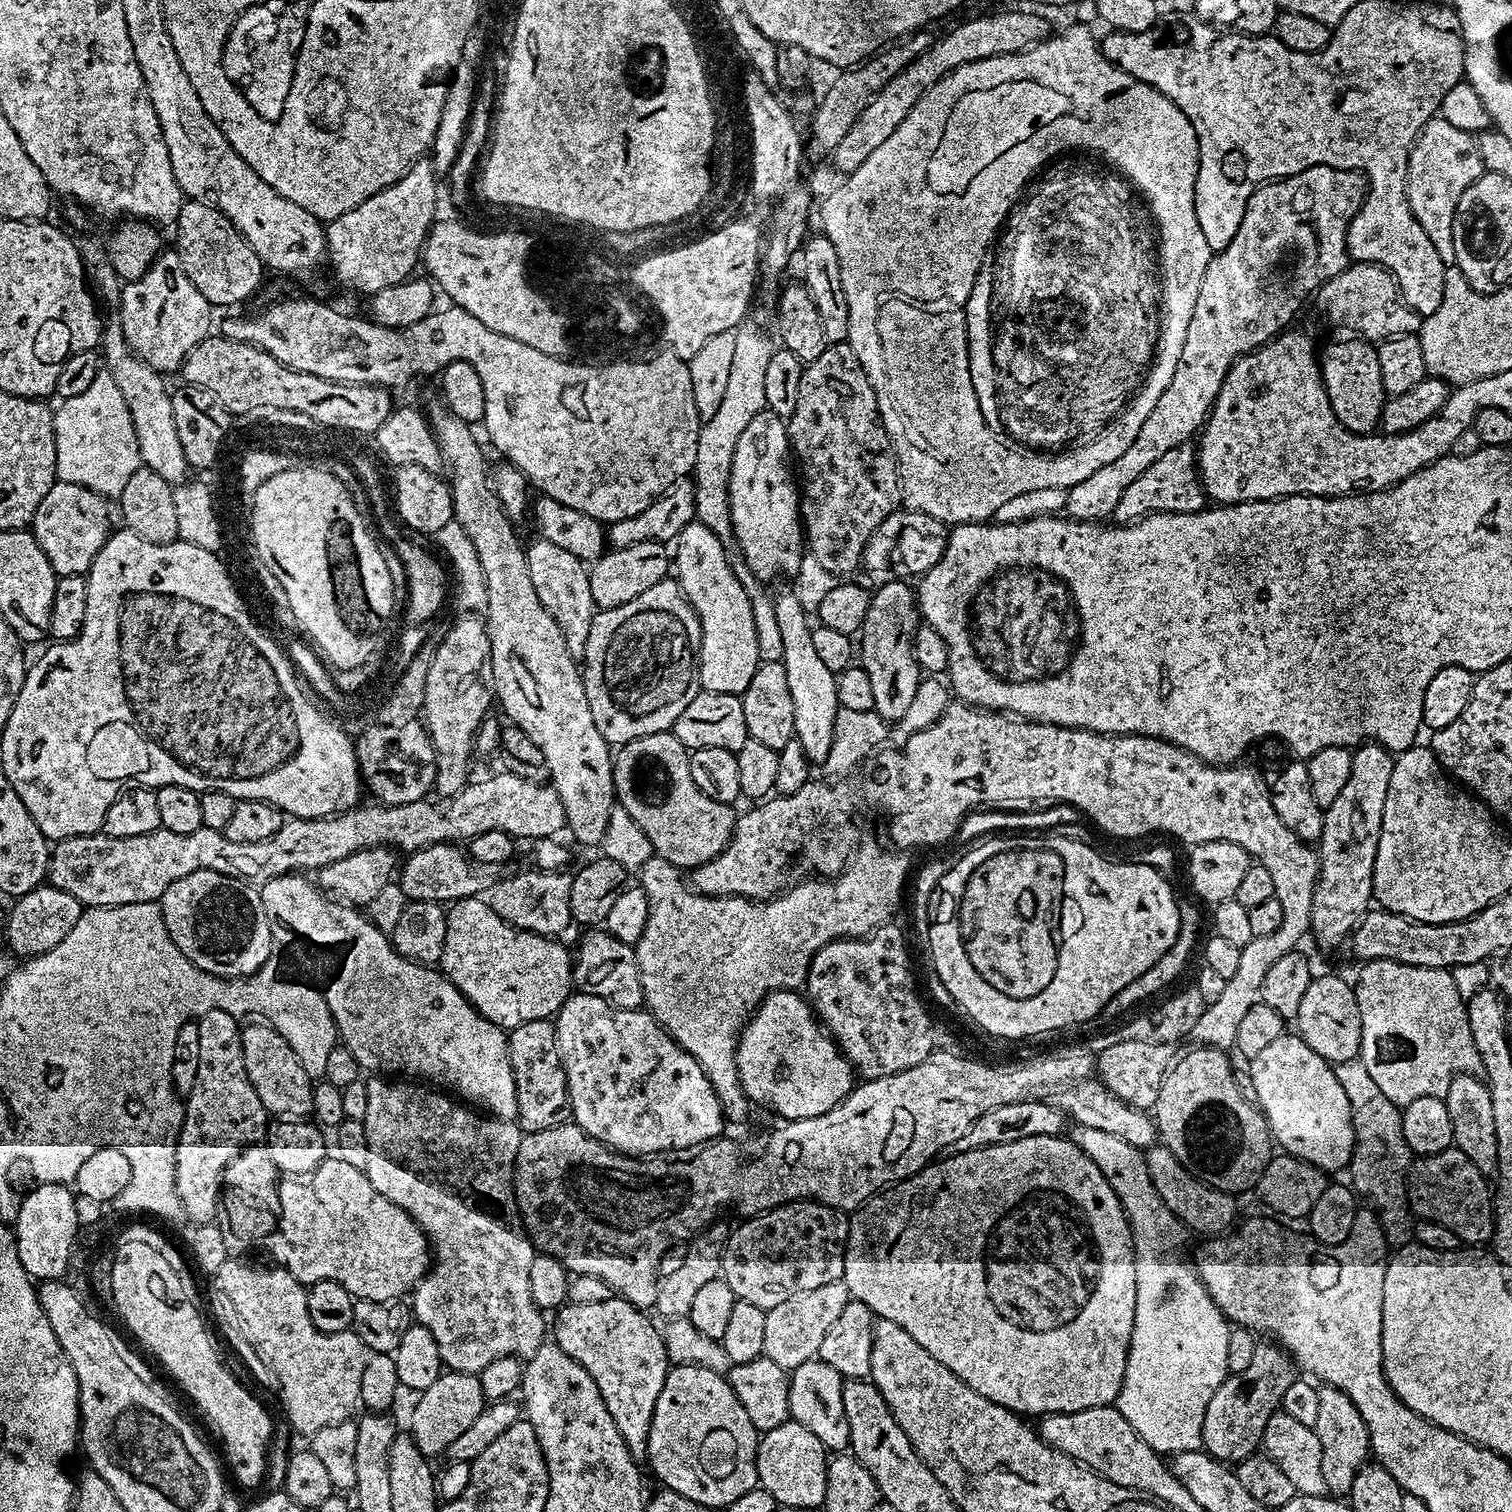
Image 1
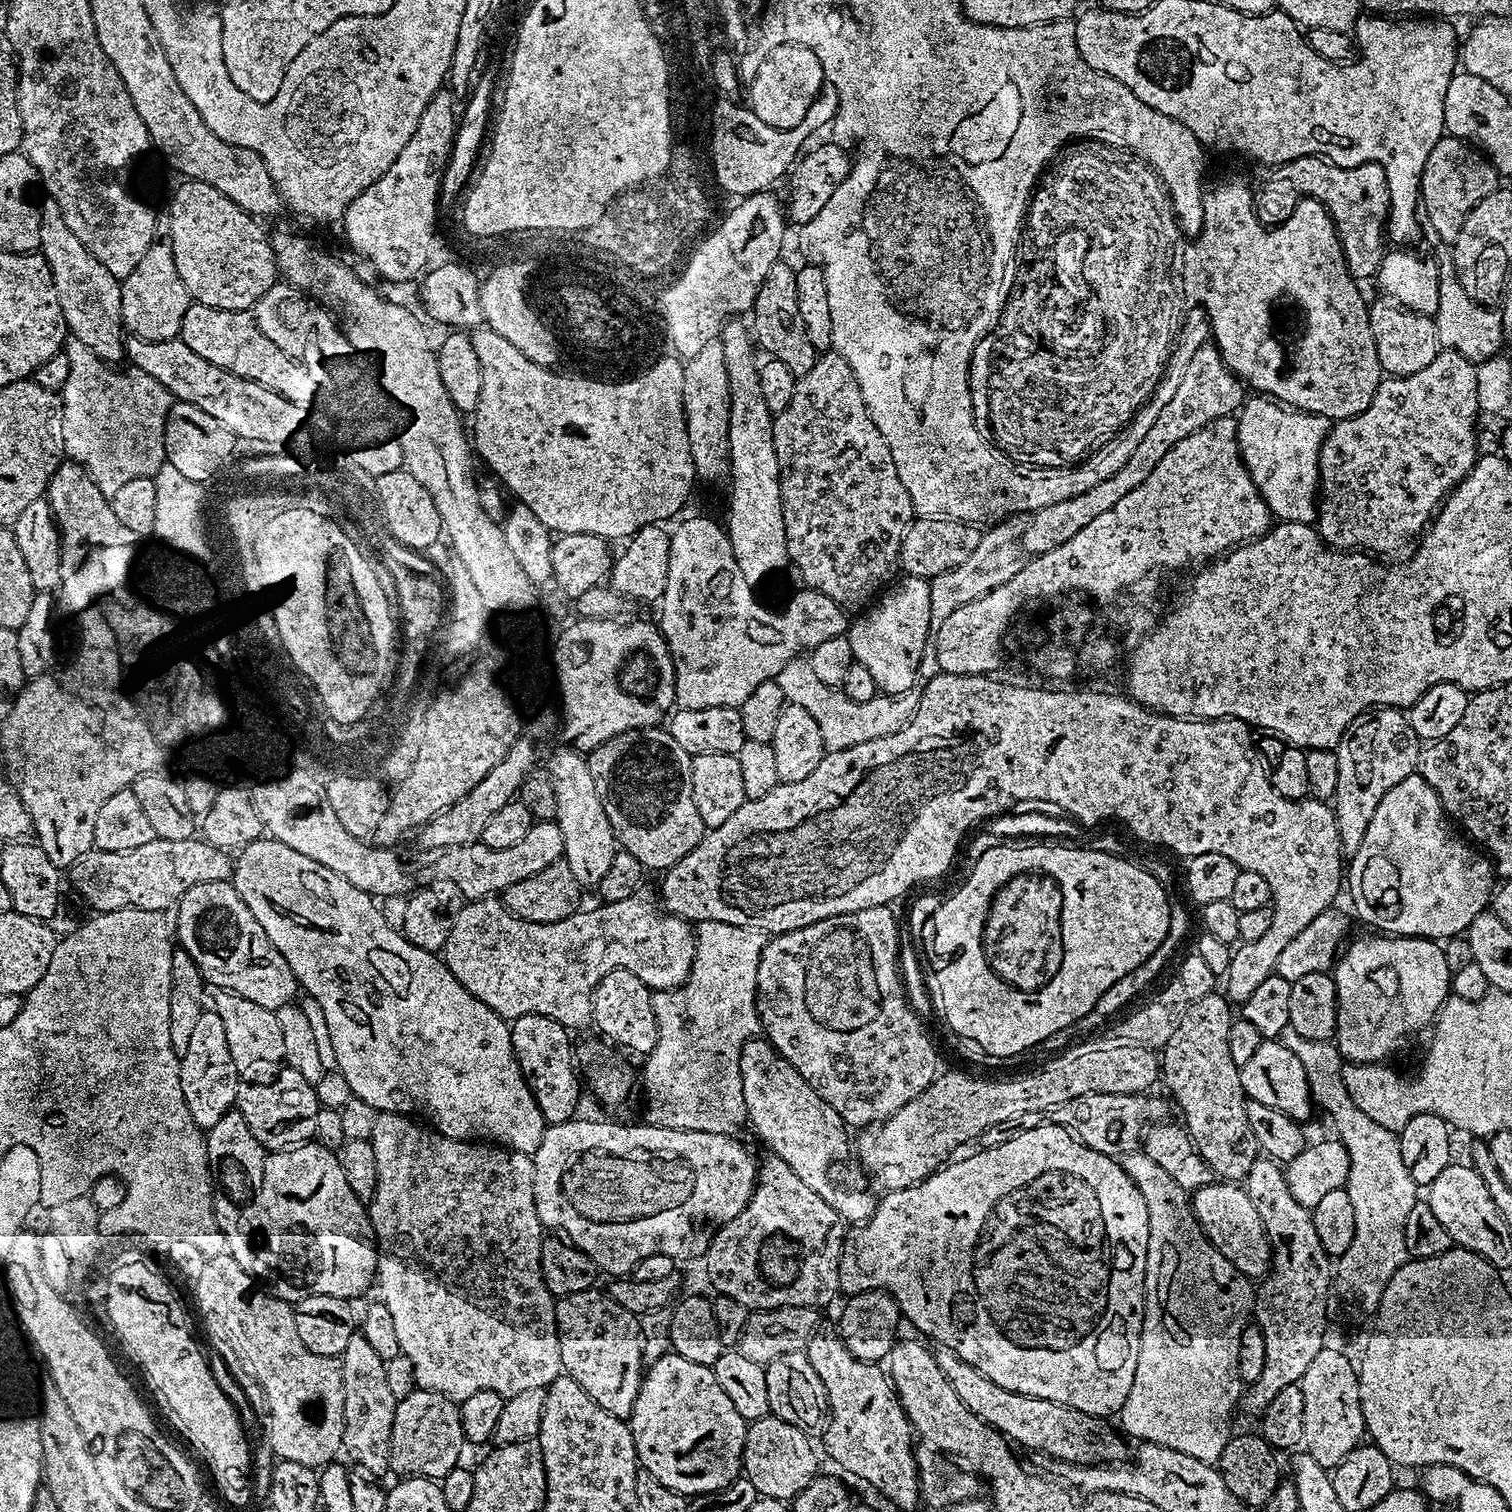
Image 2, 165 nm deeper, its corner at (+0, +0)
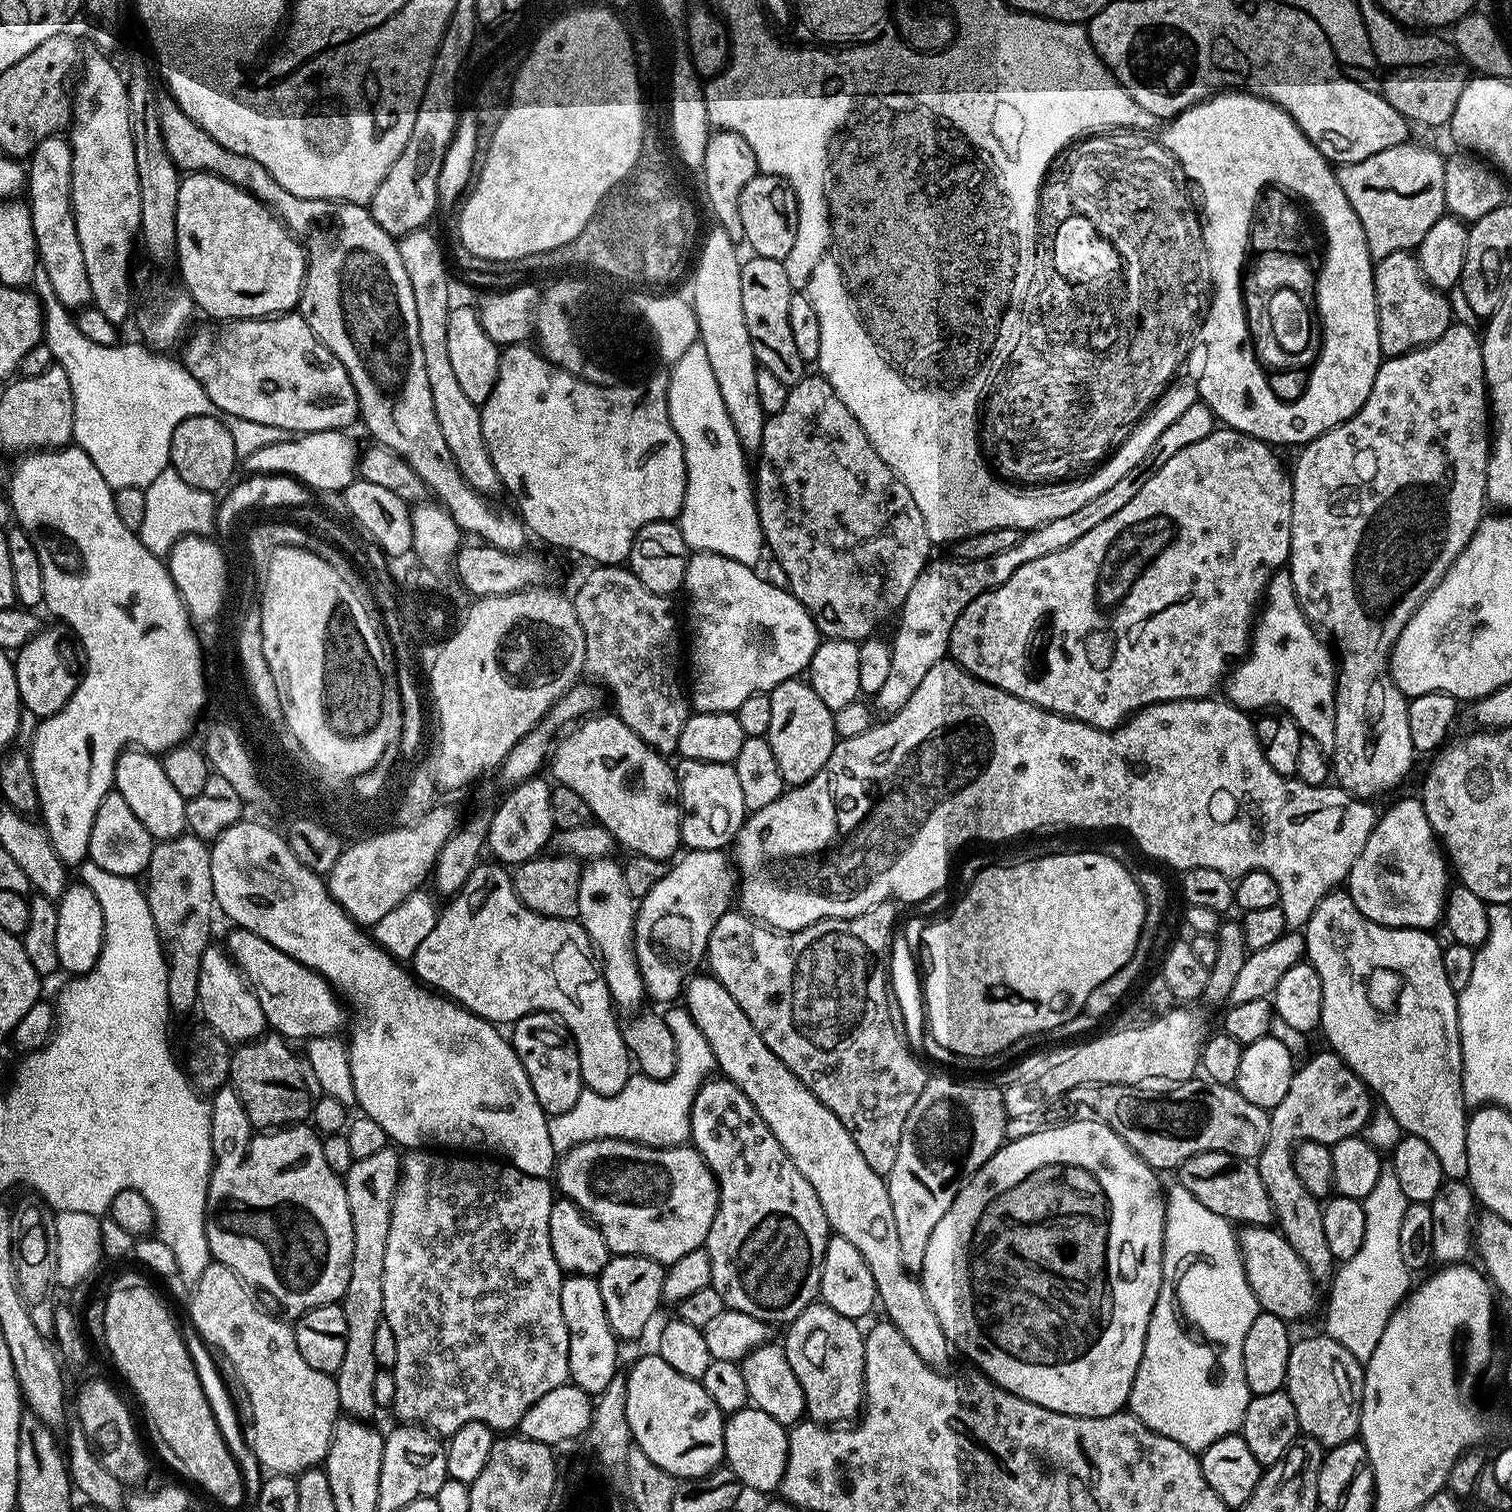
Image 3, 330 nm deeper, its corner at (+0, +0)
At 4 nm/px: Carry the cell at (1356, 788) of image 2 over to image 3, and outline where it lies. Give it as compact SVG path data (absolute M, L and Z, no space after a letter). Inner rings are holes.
M1453 322L1446 330L1446 334L1442 334L1442 338L1438 338L1433 344L1428 344L1425 348L1415 348L1412 352L1407 352L1401 356L1387 357L1387 359L1381 363L1378 374L1374 378L1374 386L1370 386L1370 398L1366 398L1364 405L1346 422L1342 422L1338 426L1326 430L1318 438L1314 438L1310 443L1303 445L1303 447L1299 449L1300 457L1296 460L1296 469L1291 469L1290 472L1292 477L1294 518L1290 518L1290 554L1288 555L1287 567L1291 571L1292 589L1296 595L1296 601L1299 602L1300 608L1304 611L1304 617L1306 617L1313 626L1319 626L1325 633L1328 631L1329 634L1332 635L1333 641L1331 640L1331 643L1334 645L1335 651L1338 653L1338 675L1336 677L1336 748L1330 754L1330 764L1334 769L1335 783L1339 785L1339 787L1346 789L1351 796L1376 798L1372 796L1380 796L1383 792L1390 791L1395 784L1402 783L1404 775L1406 775L1412 768L1414 753L1412 750L1412 743L1410 742L1410 722L1408 721L1409 697L1404 696L1402 690L1398 690L1398 686L1392 681L1388 670L1388 659L1392 657L1392 647L1398 642L1398 638L1402 634L1406 622L1410 622L1410 618L1416 613L1421 602L1429 596L1434 590L1434 586L1438 586L1440 579L1448 573L1450 566L1456 561L1458 554L1462 554L1462 550L1470 542L1470 538L1476 533L1477 526L1486 515L1486 501L1488 499L1488 491L1486 490L1486 470L1488 469L1488 462L1490 459L1490 401L1488 398L1488 390L1484 383L1484 363L1482 362L1480 341L1481 337L1474 329L1467 328L1466 325L1460 324L1460 322Z

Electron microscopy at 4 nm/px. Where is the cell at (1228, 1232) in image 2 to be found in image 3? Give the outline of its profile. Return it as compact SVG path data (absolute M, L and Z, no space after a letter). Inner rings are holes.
M1250 1224L1241 1227L1238 1232L1240 1257L1244 1259L1246 1282L1254 1290L1254 1298L1263 1311L1278 1314L1278 1318L1289 1322L1308 1316L1316 1308L1318 1285L1313 1280L1306 1262L1298 1258L1294 1246L1275 1227L1262 1224Z

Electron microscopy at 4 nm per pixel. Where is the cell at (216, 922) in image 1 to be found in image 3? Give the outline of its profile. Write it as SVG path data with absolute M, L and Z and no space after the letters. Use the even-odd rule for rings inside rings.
M233 927L231 931L226 951L237 968L244 973L244 979L251 984L258 1002L262 1002L268 1028L275 1035L288 1042L293 1042L292 1040L307 1042L313 1036L336 1036L343 1024L345 1027L345 1009L332 985L324 977L302 966L282 950L270 946L266 938L258 938L258 934L250 930Z

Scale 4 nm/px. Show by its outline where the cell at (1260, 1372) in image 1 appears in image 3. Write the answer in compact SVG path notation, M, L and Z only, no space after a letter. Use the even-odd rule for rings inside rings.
M1323 1050L1317 1054L1313 1060L1308 1060L1304 1065L1297 1067L1292 1073L1290 1090L1286 1090L1286 1098L1278 1102L1268 1112L1270 1122L1270 1134L1266 1138L1266 1146L1262 1146L1259 1156L1255 1157L1254 1163L1258 1174L1262 1176L1262 1182L1266 1185L1266 1194L1270 1194L1272 1203L1272 1214L1274 1224L1278 1231L1294 1246L1294 1251L1298 1253L1298 1258L1306 1262L1313 1280L1317 1285L1324 1286L1332 1280L1334 1275L1334 1261L1330 1254L1330 1246L1326 1242L1326 1233L1322 1226L1322 1214L1324 1209L1321 1201L1316 1196L1306 1190L1302 1179L1295 1173L1295 1164L1292 1161L1293 1149L1305 1140L1316 1143L1324 1143L1329 1146L1342 1142L1342 1138L1359 1136L1363 1133L1374 1111L1374 1097L1364 1085L1364 1080L1346 1066L1346 1062L1336 1052Z

